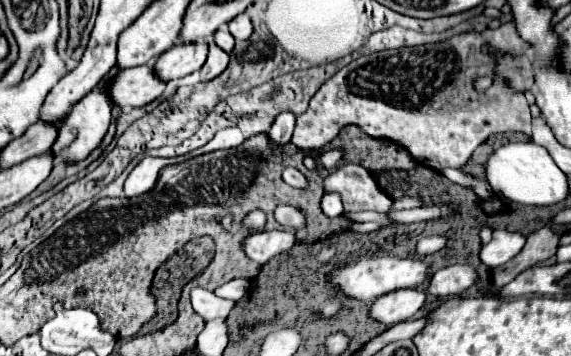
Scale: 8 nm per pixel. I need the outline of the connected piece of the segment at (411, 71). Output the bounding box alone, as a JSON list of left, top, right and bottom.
[291,23,532,169]

